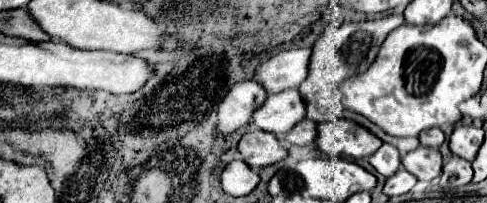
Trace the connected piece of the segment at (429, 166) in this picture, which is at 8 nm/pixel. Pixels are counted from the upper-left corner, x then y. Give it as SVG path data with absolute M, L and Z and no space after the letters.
M418 146L416 150L408 152L402 158L402 166L414 174L418 180L434 180L436 176L442 174L442 156L436 148L424 148Z

